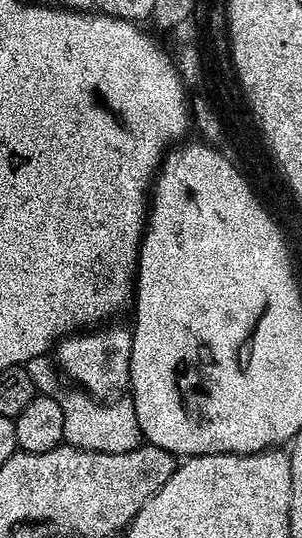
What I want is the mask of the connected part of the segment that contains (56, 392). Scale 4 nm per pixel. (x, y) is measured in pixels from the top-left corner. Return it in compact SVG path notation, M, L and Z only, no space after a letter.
M48 356L34 357L25 364L30 379L38 393L47 394L61 404L64 413L64 443L82 450L103 451L110 454L133 451L141 444L142 434L137 424L135 406L130 399L117 398L108 402L94 399L77 388L63 388L60 373L54 361Z

